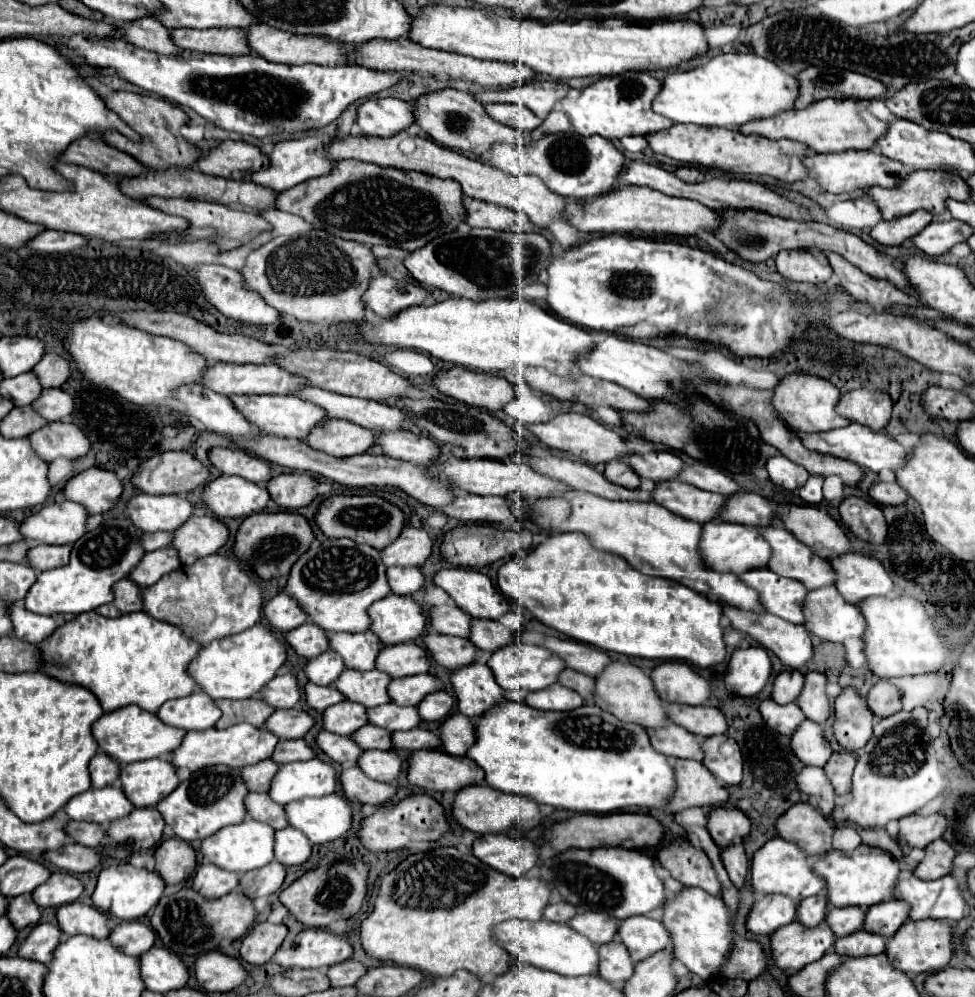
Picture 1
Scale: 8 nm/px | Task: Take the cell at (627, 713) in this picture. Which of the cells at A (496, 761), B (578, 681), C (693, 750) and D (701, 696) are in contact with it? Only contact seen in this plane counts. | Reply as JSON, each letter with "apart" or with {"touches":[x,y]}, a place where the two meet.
{"A":{"touches":[617,716]},"B":{"touches":[593,689]},"C":{"touches":[657,727]},"D":{"touches":[655,689]}}

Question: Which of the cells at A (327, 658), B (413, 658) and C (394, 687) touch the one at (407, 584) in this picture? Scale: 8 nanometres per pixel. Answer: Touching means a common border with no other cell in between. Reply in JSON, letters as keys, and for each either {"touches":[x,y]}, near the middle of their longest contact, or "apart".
{"A":"apart","B":"apart","C":"apart"}

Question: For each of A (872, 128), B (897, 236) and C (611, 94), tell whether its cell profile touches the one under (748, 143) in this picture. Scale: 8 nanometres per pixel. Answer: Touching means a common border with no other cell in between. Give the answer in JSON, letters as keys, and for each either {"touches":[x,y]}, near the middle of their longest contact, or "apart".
{"A":{"touches":[776,139]},"B":"apart","C":{"touches":[659,130]}}

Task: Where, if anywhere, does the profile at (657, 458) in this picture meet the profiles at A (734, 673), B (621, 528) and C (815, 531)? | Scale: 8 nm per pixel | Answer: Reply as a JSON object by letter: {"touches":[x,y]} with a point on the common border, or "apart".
{"A":"apart","B":"apart","C":"apart"}

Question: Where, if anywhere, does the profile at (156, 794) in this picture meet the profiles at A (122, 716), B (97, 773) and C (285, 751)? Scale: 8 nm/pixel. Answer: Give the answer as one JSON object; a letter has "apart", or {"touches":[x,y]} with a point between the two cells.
{"A":{"touches":[144,759]},"B":{"touches":[118,774]},"C":"apart"}

